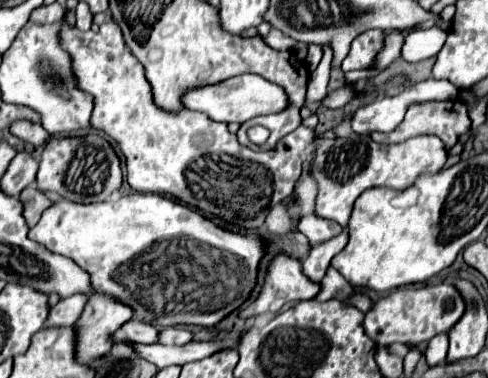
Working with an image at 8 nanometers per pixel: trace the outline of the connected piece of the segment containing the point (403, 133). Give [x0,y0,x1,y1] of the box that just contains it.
[371,101,471,149]

